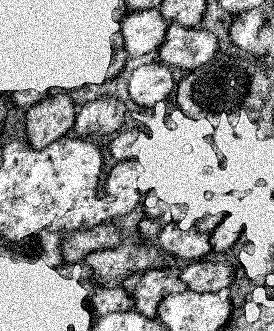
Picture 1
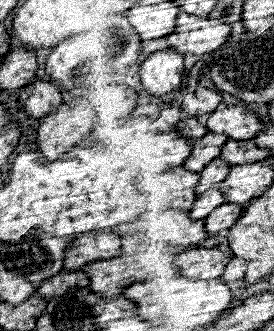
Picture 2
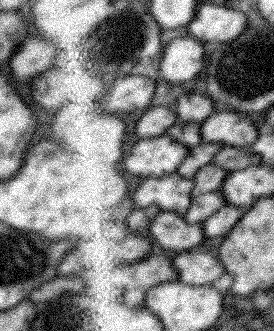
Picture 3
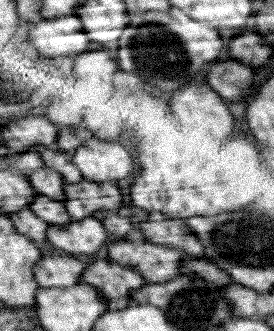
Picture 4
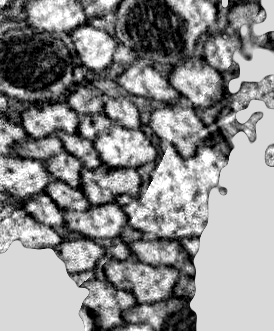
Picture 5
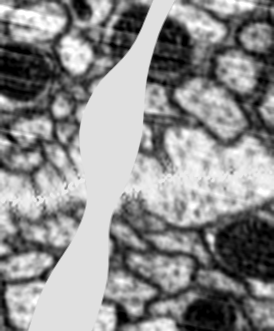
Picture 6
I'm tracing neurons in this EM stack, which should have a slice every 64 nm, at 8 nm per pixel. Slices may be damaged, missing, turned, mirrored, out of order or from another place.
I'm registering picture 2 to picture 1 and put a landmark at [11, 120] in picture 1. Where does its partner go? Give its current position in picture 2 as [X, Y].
[20, 132]

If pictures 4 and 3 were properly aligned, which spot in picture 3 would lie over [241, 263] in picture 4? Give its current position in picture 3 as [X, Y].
[22, 279]

